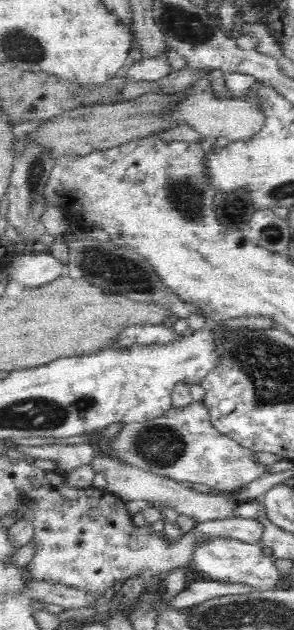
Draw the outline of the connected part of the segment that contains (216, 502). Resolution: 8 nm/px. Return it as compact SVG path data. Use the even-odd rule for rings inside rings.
M97 454L91 462L95 468L95 473L103 473L105 475L107 483L105 490L125 502L147 500L155 505L169 505L173 507L177 513L188 515L196 519L197 523L219 519L231 519L231 517L235 517L235 513L237 513L237 509L239 509L240 501L232 501L227 499L227 497L221 497L219 491L199 493L192 487L188 488L183 486L181 482L163 477L162 475L155 475L150 471L143 471L118 458Z

